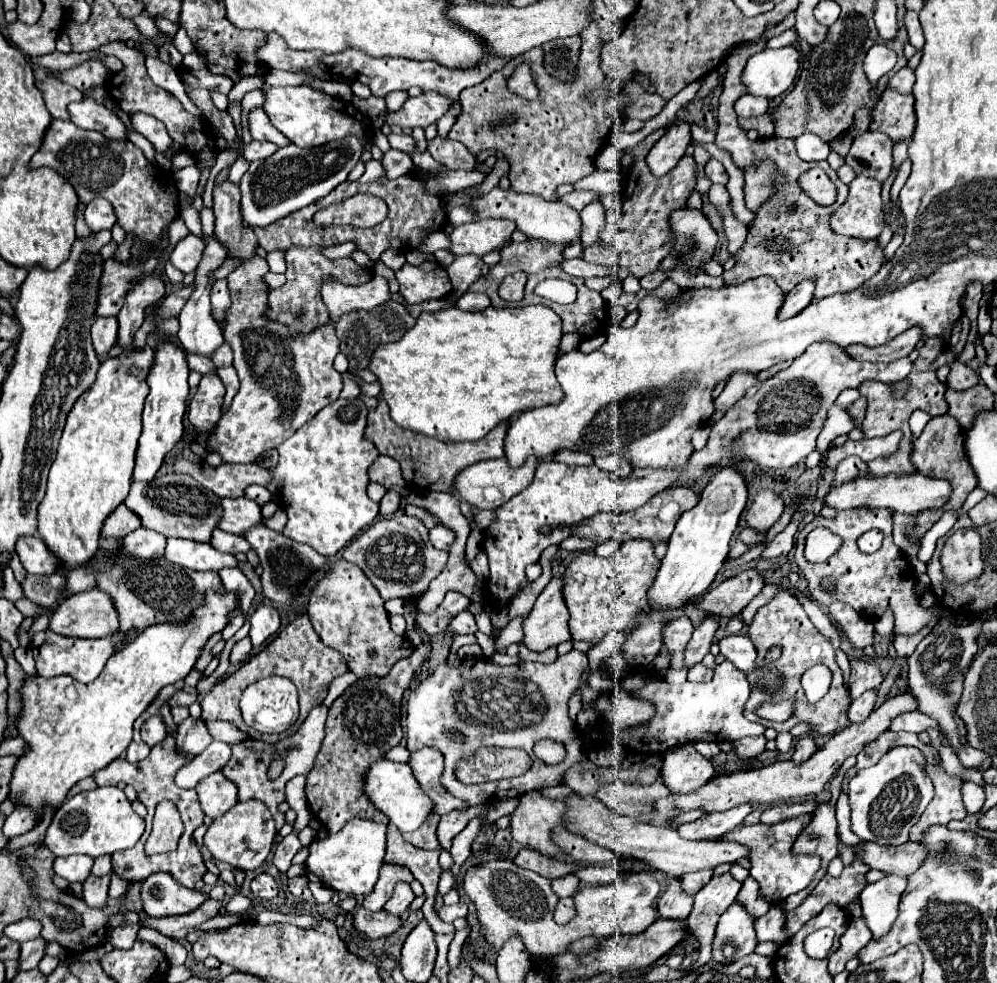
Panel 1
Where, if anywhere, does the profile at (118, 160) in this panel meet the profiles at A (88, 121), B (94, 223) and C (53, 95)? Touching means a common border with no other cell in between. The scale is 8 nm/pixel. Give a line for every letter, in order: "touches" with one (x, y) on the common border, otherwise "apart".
A: touches (98, 131)
B: touches (109, 202)
C: touches (61, 119)

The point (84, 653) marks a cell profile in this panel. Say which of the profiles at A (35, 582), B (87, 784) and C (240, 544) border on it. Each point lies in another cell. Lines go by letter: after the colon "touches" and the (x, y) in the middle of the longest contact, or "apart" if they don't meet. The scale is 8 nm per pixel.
A: apart
B: apart
C: apart

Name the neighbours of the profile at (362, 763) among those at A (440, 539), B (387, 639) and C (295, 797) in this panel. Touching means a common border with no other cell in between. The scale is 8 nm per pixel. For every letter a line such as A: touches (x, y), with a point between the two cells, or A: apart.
A: apart
B: touches (390, 670)
C: touches (305, 797)

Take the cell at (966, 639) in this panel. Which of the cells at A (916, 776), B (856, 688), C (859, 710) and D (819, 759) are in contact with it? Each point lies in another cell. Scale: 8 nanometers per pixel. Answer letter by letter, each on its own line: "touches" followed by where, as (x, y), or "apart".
A: apart
B: apart
C: apart
D: touches (915, 698)

